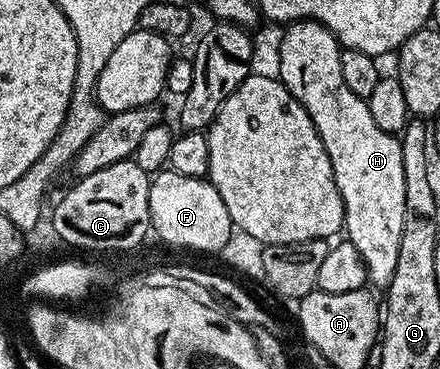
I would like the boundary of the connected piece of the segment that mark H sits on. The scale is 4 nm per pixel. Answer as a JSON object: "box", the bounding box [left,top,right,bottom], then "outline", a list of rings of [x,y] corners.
{"box":[277,21,407,289],"outline":[[[295,21],[284,31],[287,32],[284,33],[283,40],[279,43],[279,72],[277,72],[277,78],[280,83],[287,86],[292,97],[307,110],[317,133],[321,137],[321,141],[325,145],[325,153],[329,153],[329,161],[333,165],[333,175],[337,181],[337,189],[341,193],[341,201],[343,202],[343,226],[346,242],[355,246],[357,253],[361,253],[361,257],[365,261],[368,280],[372,284],[376,283],[379,289],[386,288],[387,282],[393,277],[393,269],[397,269],[397,252],[401,250],[401,229],[405,225],[405,217],[407,216],[407,210],[405,209],[405,165],[401,161],[401,142],[392,132],[381,129],[381,125],[377,125],[377,121],[373,121],[373,113],[369,113],[369,105],[366,99],[357,97],[357,93],[351,92],[349,85],[345,85],[345,81],[341,77],[339,40],[325,24],[314,21]]]}

